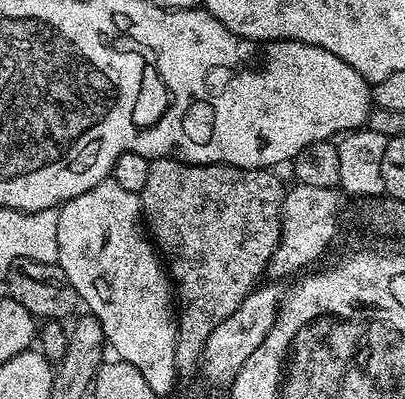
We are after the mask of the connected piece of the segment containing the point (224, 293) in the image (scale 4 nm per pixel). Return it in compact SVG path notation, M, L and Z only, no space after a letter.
M156 158L141 195L142 220L173 283L177 299L176 364L179 368L200 365L203 345L221 320L233 316L245 300L264 281L267 265L279 243L285 185L278 173L242 170L236 166L193 166L175 158Z

